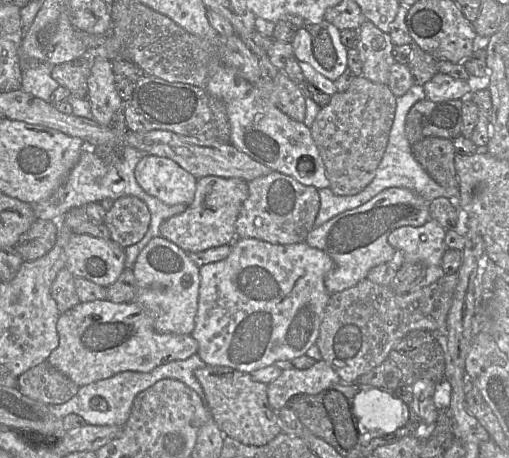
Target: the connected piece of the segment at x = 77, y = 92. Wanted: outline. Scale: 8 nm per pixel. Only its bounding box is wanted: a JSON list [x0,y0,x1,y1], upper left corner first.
[51,53,92,98]

